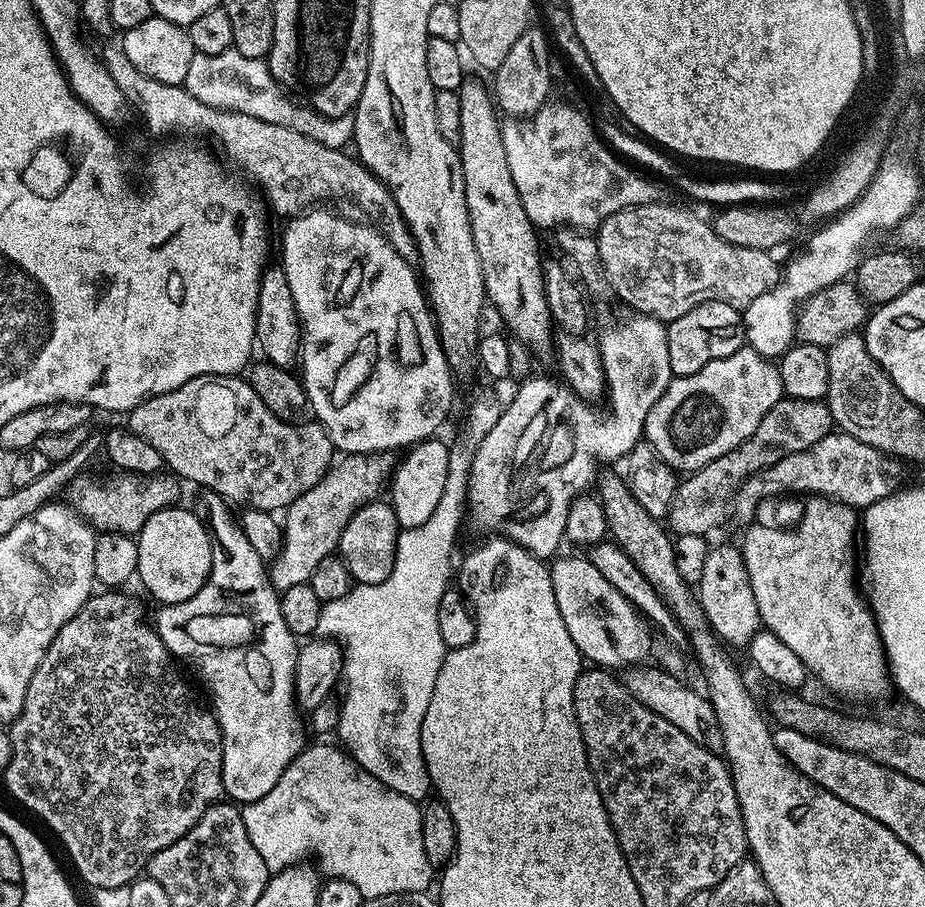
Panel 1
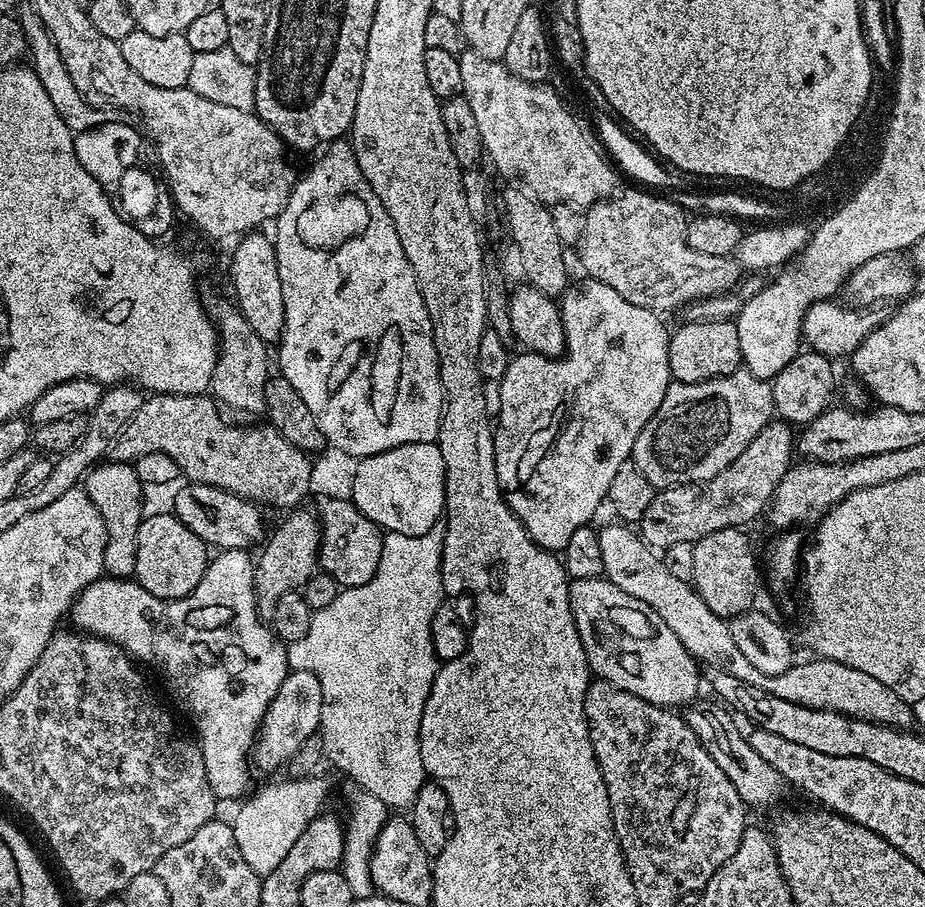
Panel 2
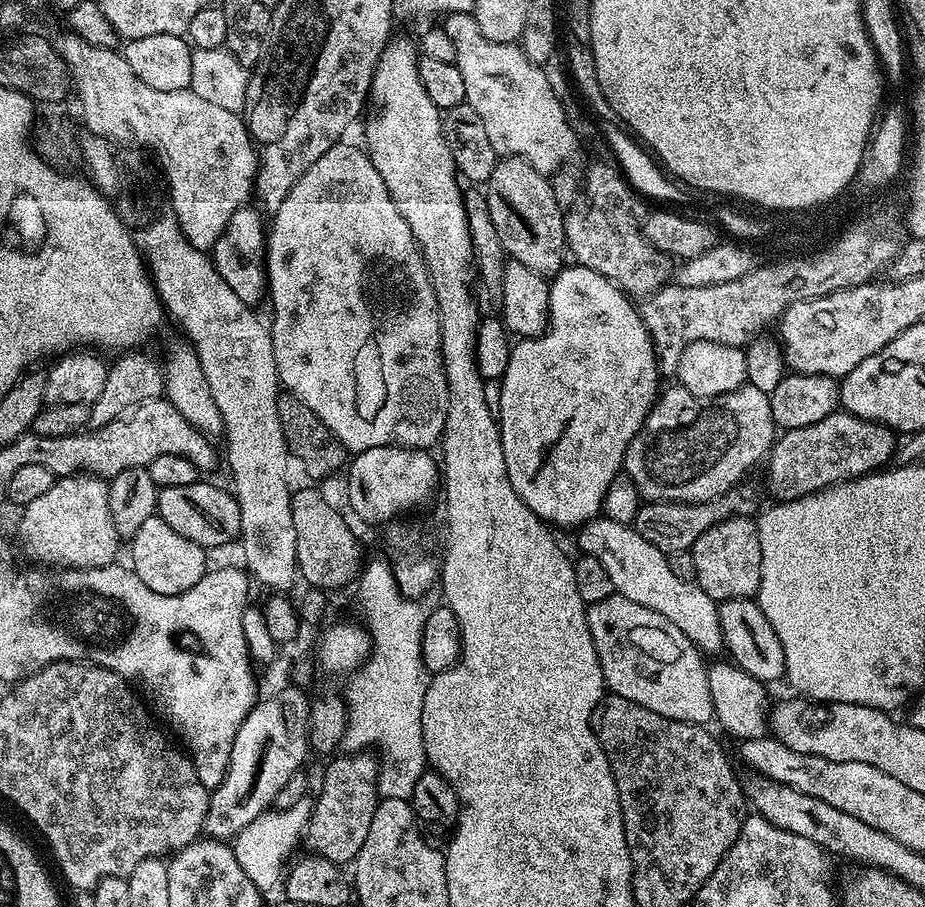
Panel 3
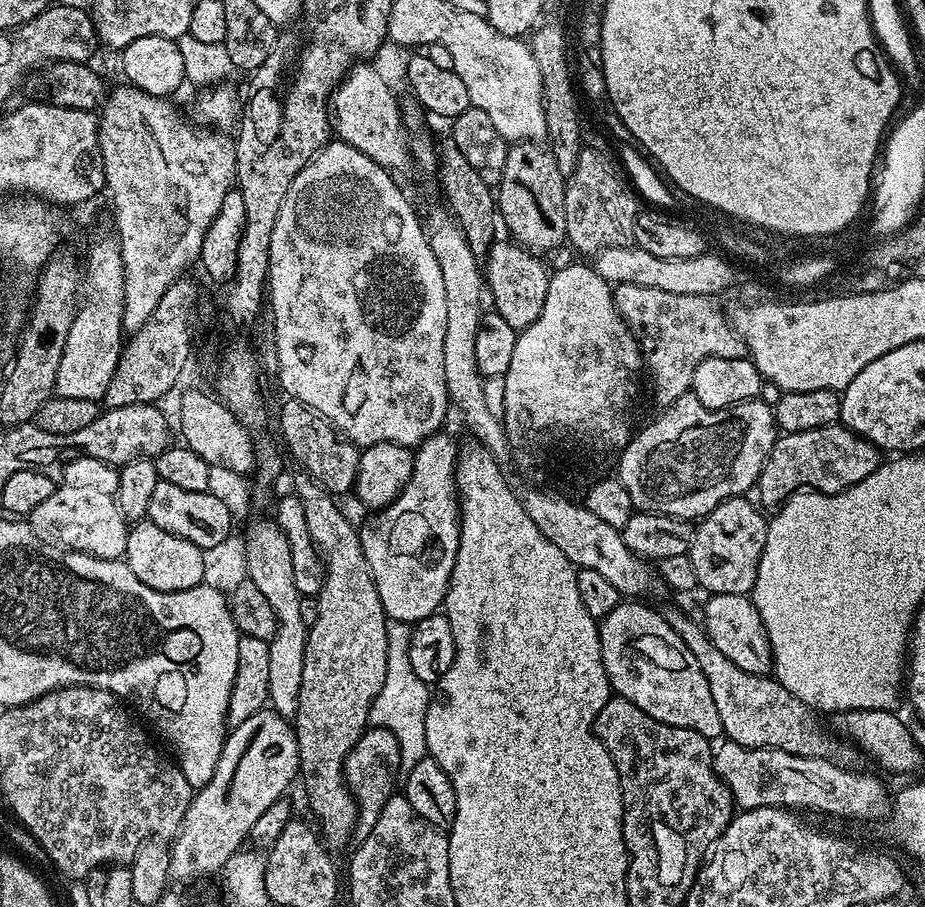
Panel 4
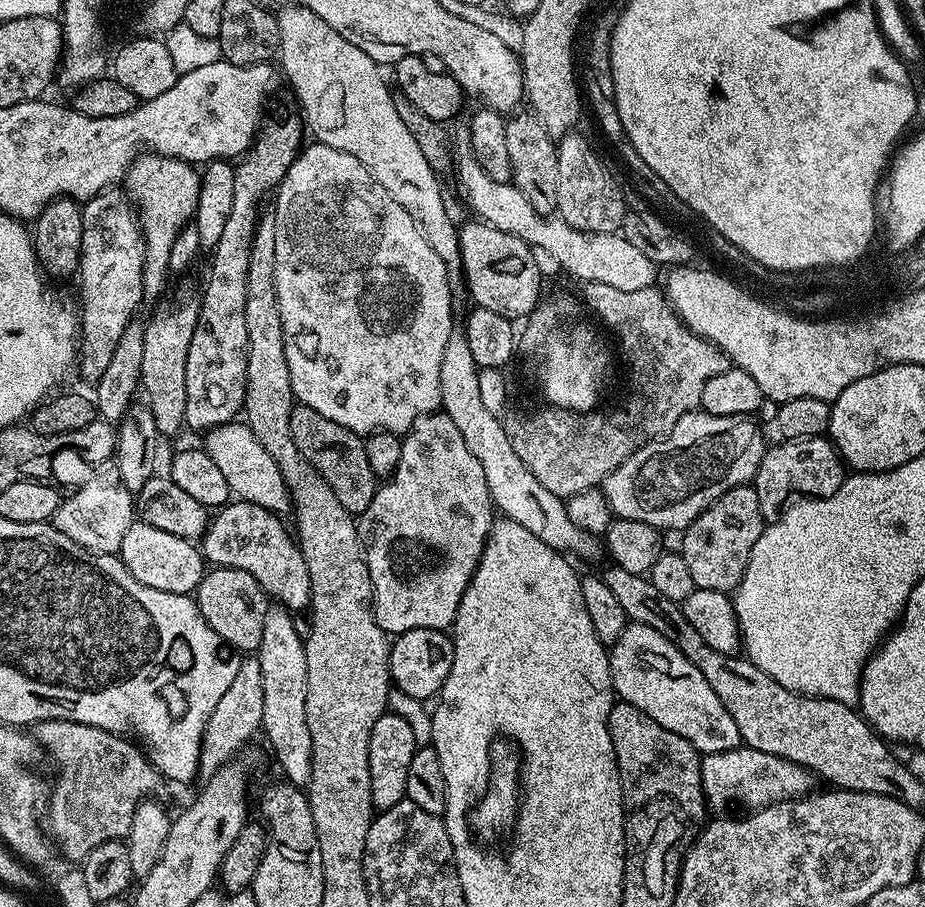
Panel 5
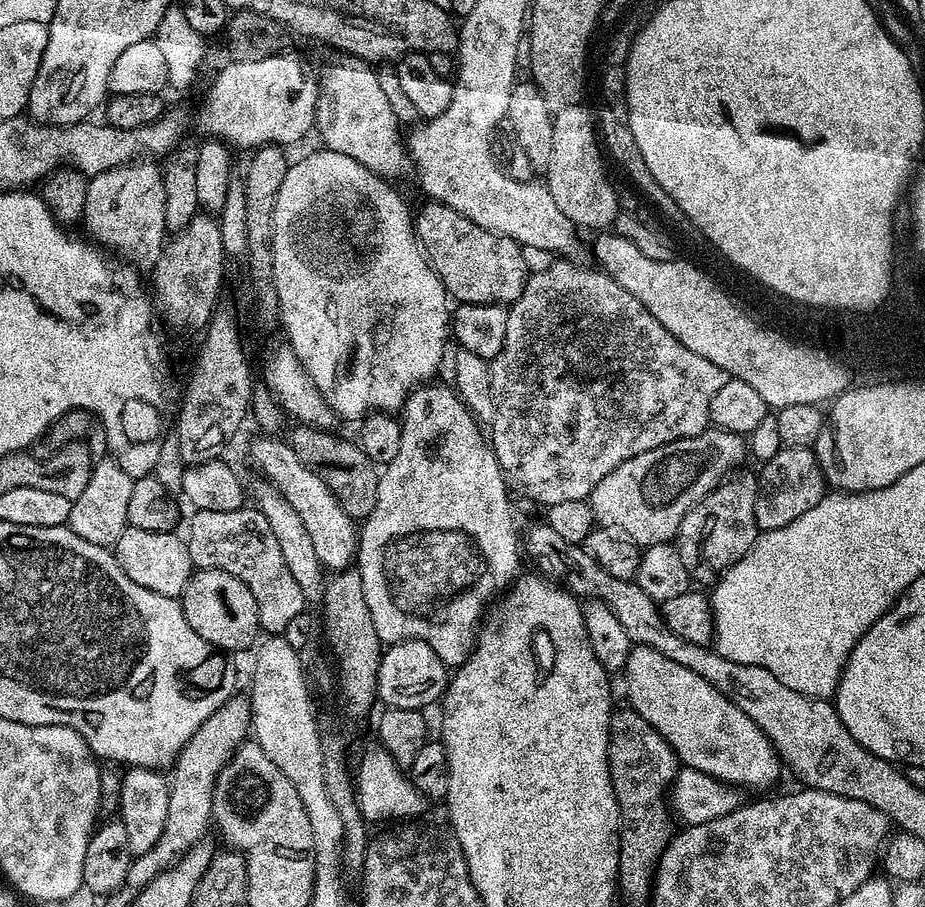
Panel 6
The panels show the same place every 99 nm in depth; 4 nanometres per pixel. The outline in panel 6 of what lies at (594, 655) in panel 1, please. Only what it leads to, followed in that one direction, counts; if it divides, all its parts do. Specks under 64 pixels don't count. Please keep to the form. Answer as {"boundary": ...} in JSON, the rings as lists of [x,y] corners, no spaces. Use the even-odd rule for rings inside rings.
{"boundary":[[[638,644],[630,650],[622,679],[628,687],[627,703],[638,714],[642,714],[642,718],[646,718],[646,722],[650,722],[650,726],[654,726],[654,730],[658,730],[658,734],[666,738],[666,742],[670,742],[670,746],[676,751],[677,761],[683,767],[702,770],[702,774],[710,774],[733,786],[753,784],[756,788],[768,788],[779,778],[782,761],[763,730],[738,706],[734,706],[730,698],[710,686],[706,678],[694,674],[694,670],[686,670],[686,666],[678,666],[678,662],[666,658],[666,654],[660,654],[650,646]]]}

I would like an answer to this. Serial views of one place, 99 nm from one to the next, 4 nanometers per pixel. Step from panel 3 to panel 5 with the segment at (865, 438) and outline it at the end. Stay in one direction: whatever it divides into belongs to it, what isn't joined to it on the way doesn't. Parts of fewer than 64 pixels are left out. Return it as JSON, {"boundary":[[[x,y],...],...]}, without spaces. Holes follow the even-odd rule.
{"boundary":[[[827,435],[822,436],[803,436],[801,440],[781,439],[780,444],[776,444],[765,451],[762,462],[756,471],[754,487],[758,494],[758,510],[762,510],[762,518],[766,522],[777,520],[782,509],[793,498],[815,498],[817,496],[829,496],[834,494],[844,484],[846,479],[846,465],[841,459],[835,444]]]}

